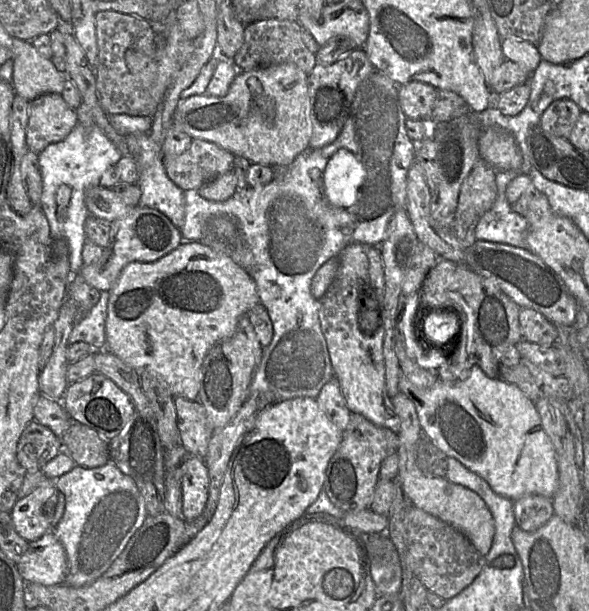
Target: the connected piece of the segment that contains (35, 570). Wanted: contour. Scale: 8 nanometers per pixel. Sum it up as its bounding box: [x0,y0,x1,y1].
[16,530,67,586]

